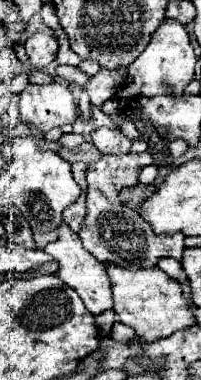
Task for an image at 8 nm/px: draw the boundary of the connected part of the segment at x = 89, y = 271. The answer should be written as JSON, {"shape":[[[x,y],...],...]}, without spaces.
{"shape":[[[60,222],[58,228],[58,240],[50,242],[44,252],[50,254],[54,260],[58,260],[60,270],[58,270],[58,278],[62,278],[62,282],[66,282],[70,288],[74,288],[78,292],[78,296],[84,300],[86,308],[92,314],[100,314],[108,308],[112,308],[112,290],[110,290],[110,280],[106,278],[106,270],[102,270],[102,264],[98,264],[98,260],[82,246],[82,240],[76,232],[70,230],[70,226],[66,222]]]}

